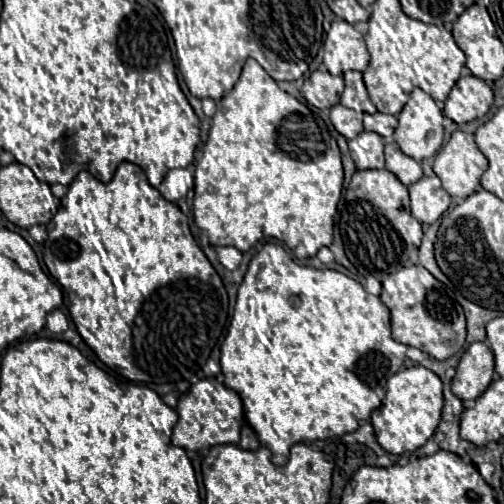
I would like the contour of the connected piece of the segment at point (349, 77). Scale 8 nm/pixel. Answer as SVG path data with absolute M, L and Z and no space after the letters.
M356 70L346 72L344 82L346 82L346 88L340 96L340 104L344 104L346 108L352 108L352 110L358 110L358 112L374 114L376 106L368 98L368 92L366 92L366 86L362 80L362 72L356 72Z

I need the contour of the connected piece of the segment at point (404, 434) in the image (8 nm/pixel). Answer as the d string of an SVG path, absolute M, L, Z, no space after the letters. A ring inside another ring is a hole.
M424 366L402 368L386 384L386 396L370 416L378 444L390 454L414 452L434 434L442 412L442 380Z

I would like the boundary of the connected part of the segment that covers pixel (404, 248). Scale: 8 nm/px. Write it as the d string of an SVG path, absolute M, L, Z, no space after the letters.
M388 170L354 172L340 206L338 228L346 256L362 276L376 272L390 274L402 266L408 266L410 254L418 250L422 240L422 226L410 214L408 188Z

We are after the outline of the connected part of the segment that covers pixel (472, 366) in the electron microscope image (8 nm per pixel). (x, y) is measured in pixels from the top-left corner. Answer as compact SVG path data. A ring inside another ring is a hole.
M472 342L452 378L452 392L460 400L476 400L492 382L494 354L484 342Z

